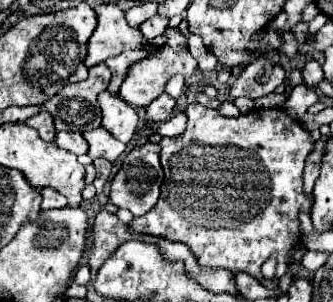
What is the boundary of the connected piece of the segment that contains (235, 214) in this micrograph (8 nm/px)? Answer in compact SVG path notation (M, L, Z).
M192 103L186 107L186 131L176 139L162 139L162 195L154 209L144 217L136 217L130 225L134 233L148 233L178 241L192 249L200 267L228 269L230 273L250 273L262 281L262 263L276 253L276 281L288 271L286 257L300 241L298 213L310 211L312 201L302 191L302 171L306 155L314 149L310 133L292 119L284 109L254 109L246 115L224 117L216 109Z

